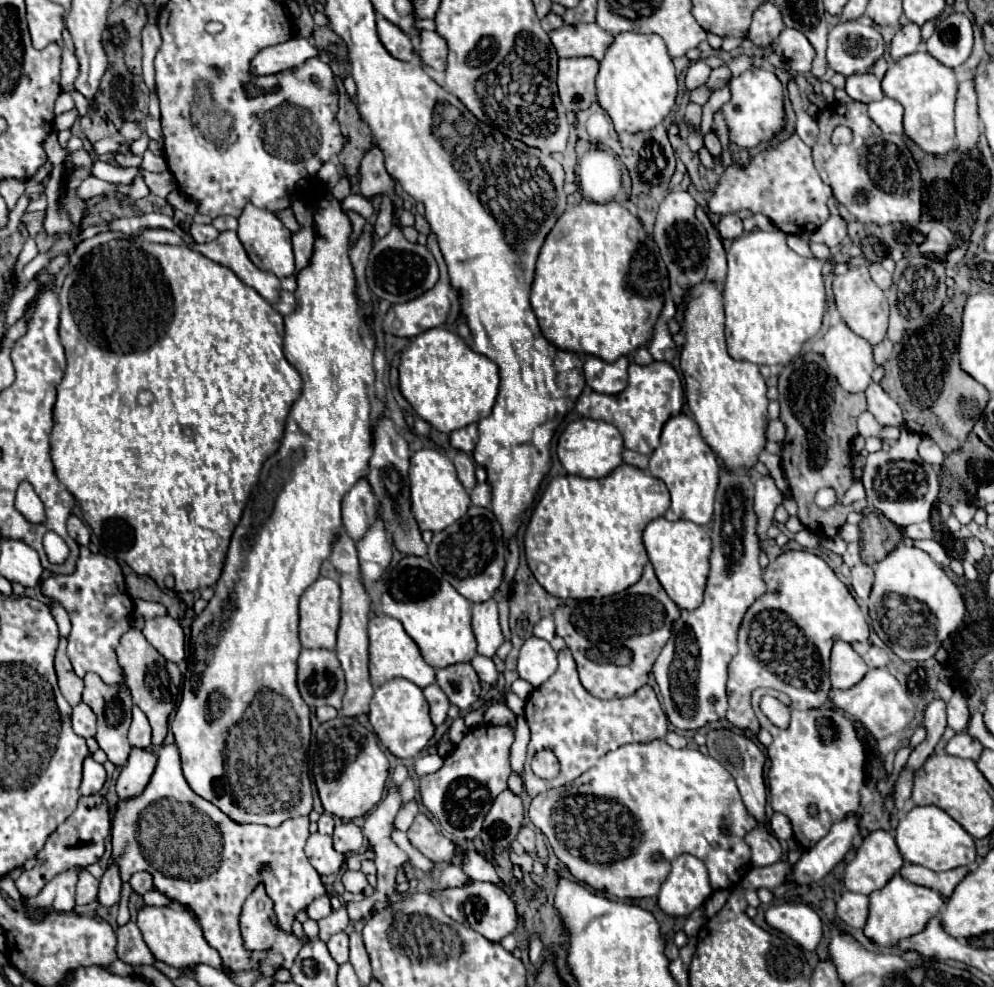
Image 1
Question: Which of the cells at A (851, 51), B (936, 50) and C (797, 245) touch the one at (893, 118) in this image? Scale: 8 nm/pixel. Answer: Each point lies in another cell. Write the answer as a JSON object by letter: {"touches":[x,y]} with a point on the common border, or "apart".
{"A":"apart","B":"apart","C":"apart"}

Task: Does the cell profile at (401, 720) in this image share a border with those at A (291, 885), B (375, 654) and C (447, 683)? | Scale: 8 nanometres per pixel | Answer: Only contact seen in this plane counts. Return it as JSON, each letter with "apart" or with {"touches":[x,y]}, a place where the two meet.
{"A":"apart","B":{"touches":[402,678]},"C":"apart"}

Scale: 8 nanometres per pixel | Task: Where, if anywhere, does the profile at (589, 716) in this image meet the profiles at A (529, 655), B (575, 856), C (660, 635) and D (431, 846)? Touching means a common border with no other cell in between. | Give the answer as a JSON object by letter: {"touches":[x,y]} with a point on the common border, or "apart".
{"A":{"touches":[554,671]},"B":{"touches":[595,764]},"C":{"touches":[593,694]},"D":"apart"}

